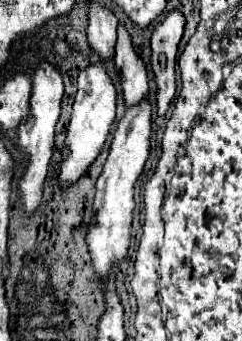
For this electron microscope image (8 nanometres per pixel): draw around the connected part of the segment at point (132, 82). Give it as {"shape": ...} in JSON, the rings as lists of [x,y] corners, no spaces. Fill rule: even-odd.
{"shape":[[[119,25],[119,39],[115,45],[115,67],[121,71],[121,85],[125,105],[135,105],[149,93],[147,65],[131,43],[131,35],[125,25]]]}

